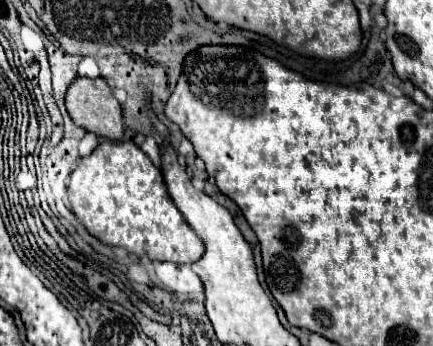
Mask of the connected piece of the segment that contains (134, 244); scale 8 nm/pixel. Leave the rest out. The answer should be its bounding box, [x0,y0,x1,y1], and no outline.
[69,143,205,263]

